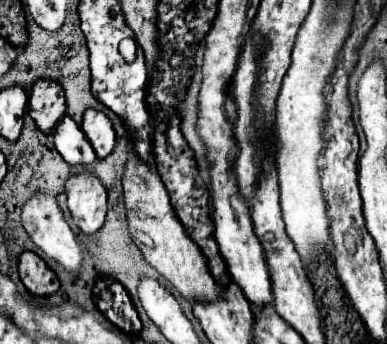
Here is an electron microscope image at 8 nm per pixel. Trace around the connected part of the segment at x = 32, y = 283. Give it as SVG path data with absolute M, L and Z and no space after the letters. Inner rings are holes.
M31 251L21 253L19 275L21 275L21 281L31 295L49 297L49 295L57 293L57 289L59 289L57 275L45 265L45 261L41 257L37 257Z

